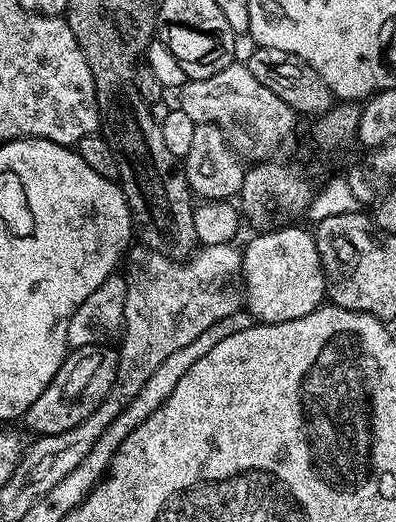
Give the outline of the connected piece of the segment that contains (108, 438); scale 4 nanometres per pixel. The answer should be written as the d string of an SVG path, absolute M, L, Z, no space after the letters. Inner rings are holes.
M246 310L234 312L229 314L229 318L221 318L221 322L209 326L209 330L205 330L205 334L193 338L193 342L189 342L189 346L181 346L181 350L169 354L169 358L165 358L165 362L161 362L161 366L157 366L157 370L153 370L153 375L145 381L145 386L141 386L137 398L133 398L133 402L129 402L129 406L125 406L121 410L121 414L117 414L117 418L113 418L113 422L109 422L105 434L101 434L101 438L97 438L97 446L93 446L93 450L89 450L89 454L85 454L85 459L103 460L103 464L110 468L111 460L115 456L115 451L121 446L121 442L125 442L125 438L133 430L137 430L137 426L141 426L141 422L145 422L145 418L149 418L149 414L156 412L167 401L169 394L173 394L173 386L177 386L177 382L181 382L185 370L189 370L189 366L193 366L193 362L197 362L197 358L205 358L205 354L209 354L209 350L213 350L213 346L217 346L217 342L221 342L221 338L229 338L229 334L250 328L252 323L253 317L250 312Z

